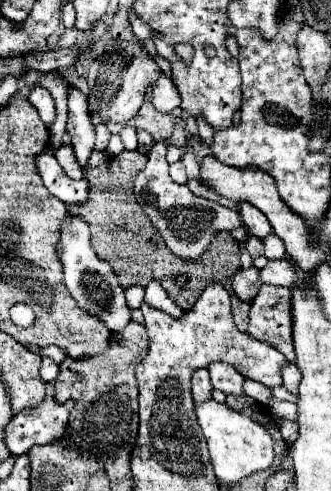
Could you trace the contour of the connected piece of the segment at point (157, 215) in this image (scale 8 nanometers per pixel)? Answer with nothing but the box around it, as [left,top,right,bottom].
[135,144,241,260]

